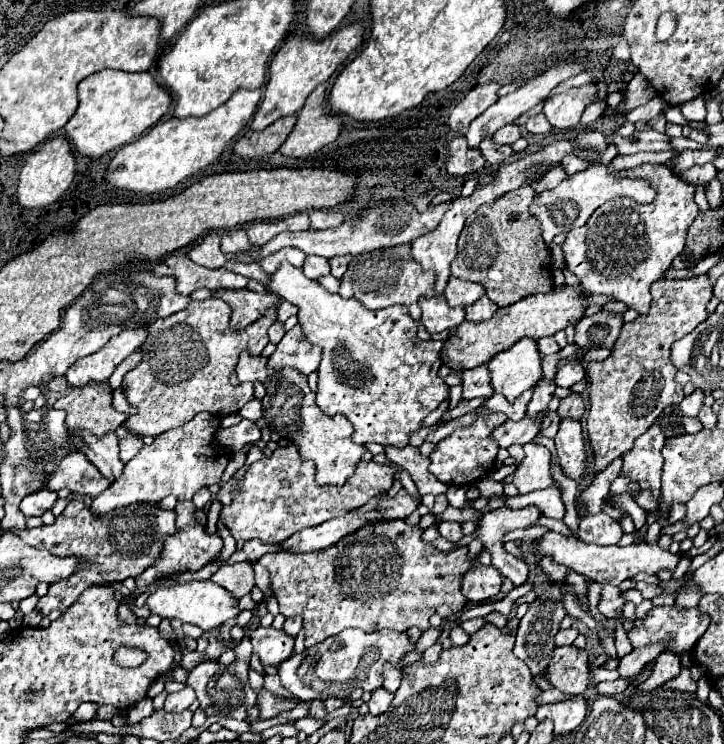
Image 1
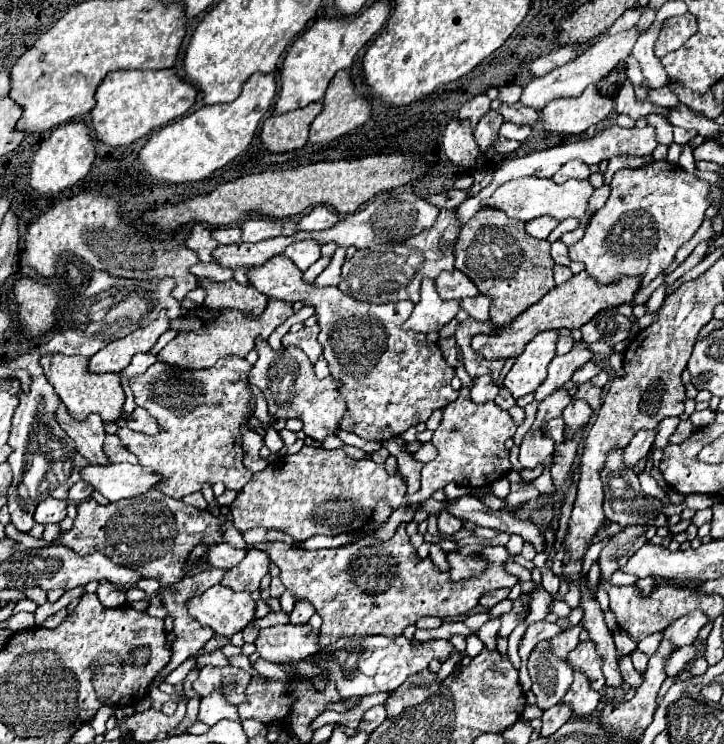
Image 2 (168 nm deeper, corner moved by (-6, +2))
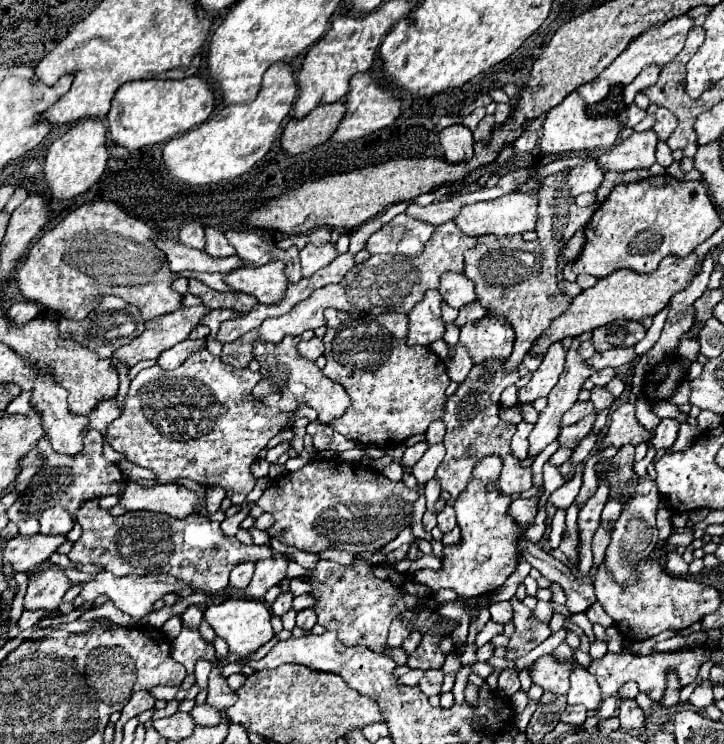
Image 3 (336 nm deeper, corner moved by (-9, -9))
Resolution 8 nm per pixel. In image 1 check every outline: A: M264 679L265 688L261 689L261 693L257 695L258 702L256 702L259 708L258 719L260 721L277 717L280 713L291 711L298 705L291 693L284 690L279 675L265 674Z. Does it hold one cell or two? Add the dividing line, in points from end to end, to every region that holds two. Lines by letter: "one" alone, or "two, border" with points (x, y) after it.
A: two, border (265, 687), (272, 693), (291, 698)

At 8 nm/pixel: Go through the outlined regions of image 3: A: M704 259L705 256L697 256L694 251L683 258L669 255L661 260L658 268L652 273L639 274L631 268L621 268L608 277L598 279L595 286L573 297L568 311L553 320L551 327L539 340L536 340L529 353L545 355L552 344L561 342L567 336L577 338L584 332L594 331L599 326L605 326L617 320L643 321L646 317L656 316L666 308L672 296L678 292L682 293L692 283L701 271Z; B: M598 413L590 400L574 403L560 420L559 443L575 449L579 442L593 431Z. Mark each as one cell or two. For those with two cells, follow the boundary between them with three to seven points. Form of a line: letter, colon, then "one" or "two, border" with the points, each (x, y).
A: one
B: two, border (595, 411), (585, 415), (575, 423), (561, 427)

